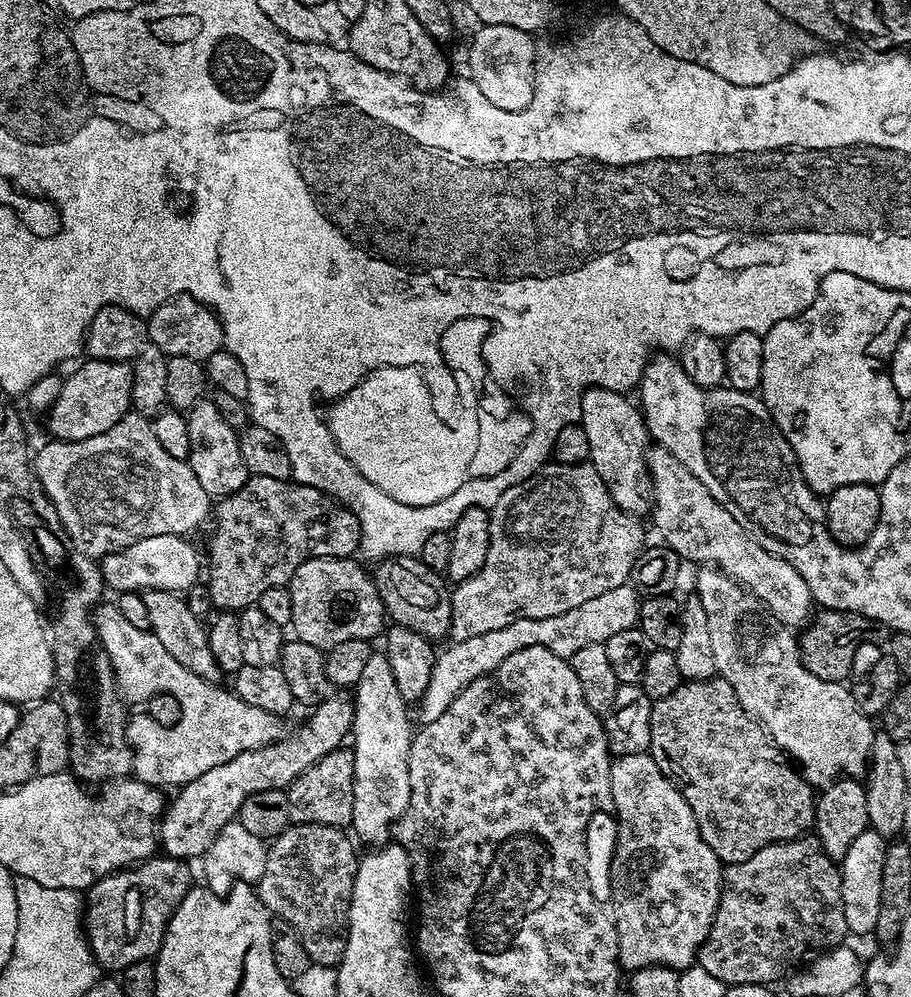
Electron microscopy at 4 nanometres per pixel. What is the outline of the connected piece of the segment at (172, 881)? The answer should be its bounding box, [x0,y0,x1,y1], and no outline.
[82,854,193,974]

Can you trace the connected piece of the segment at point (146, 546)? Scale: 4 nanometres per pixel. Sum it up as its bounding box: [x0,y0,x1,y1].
[99,534,202,593]

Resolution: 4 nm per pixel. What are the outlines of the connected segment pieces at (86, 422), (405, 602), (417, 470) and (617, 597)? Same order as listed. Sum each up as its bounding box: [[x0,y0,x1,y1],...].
[[49,359,133,441],[372,554,452,642],[326,367,458,506],[418,584,641,725]]

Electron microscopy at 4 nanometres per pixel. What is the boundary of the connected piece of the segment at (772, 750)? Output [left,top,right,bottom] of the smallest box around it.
[648,678,816,865]

